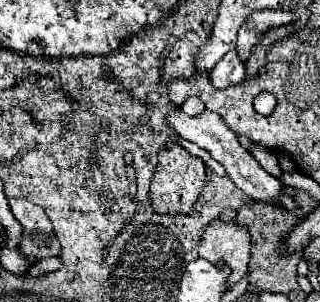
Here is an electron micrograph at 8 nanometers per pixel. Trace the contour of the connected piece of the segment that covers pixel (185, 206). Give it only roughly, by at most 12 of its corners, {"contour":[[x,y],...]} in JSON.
{"contour":[[182,146],[158,156],[150,198],[160,214],[190,212],[206,166]]}

